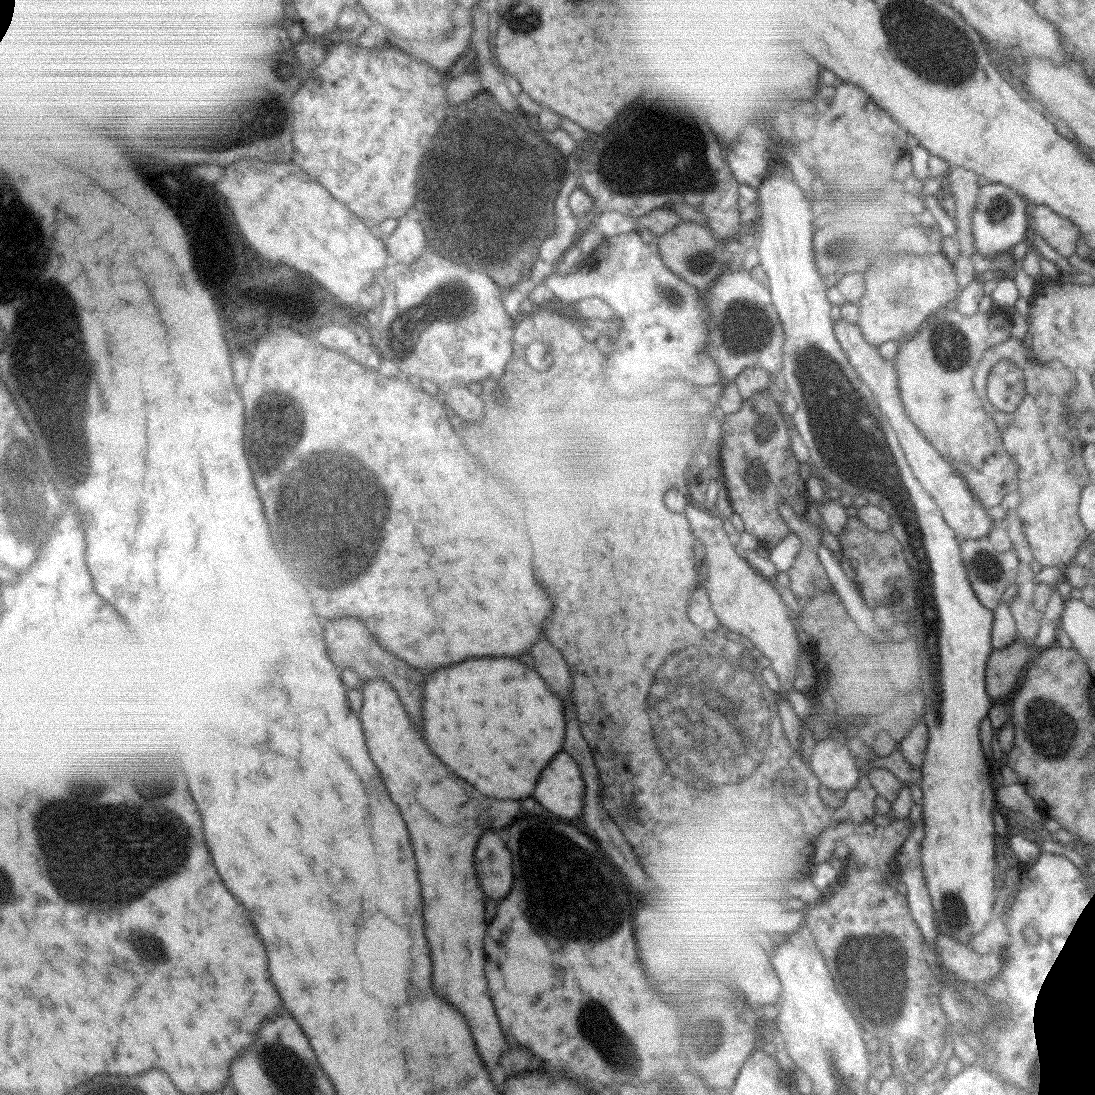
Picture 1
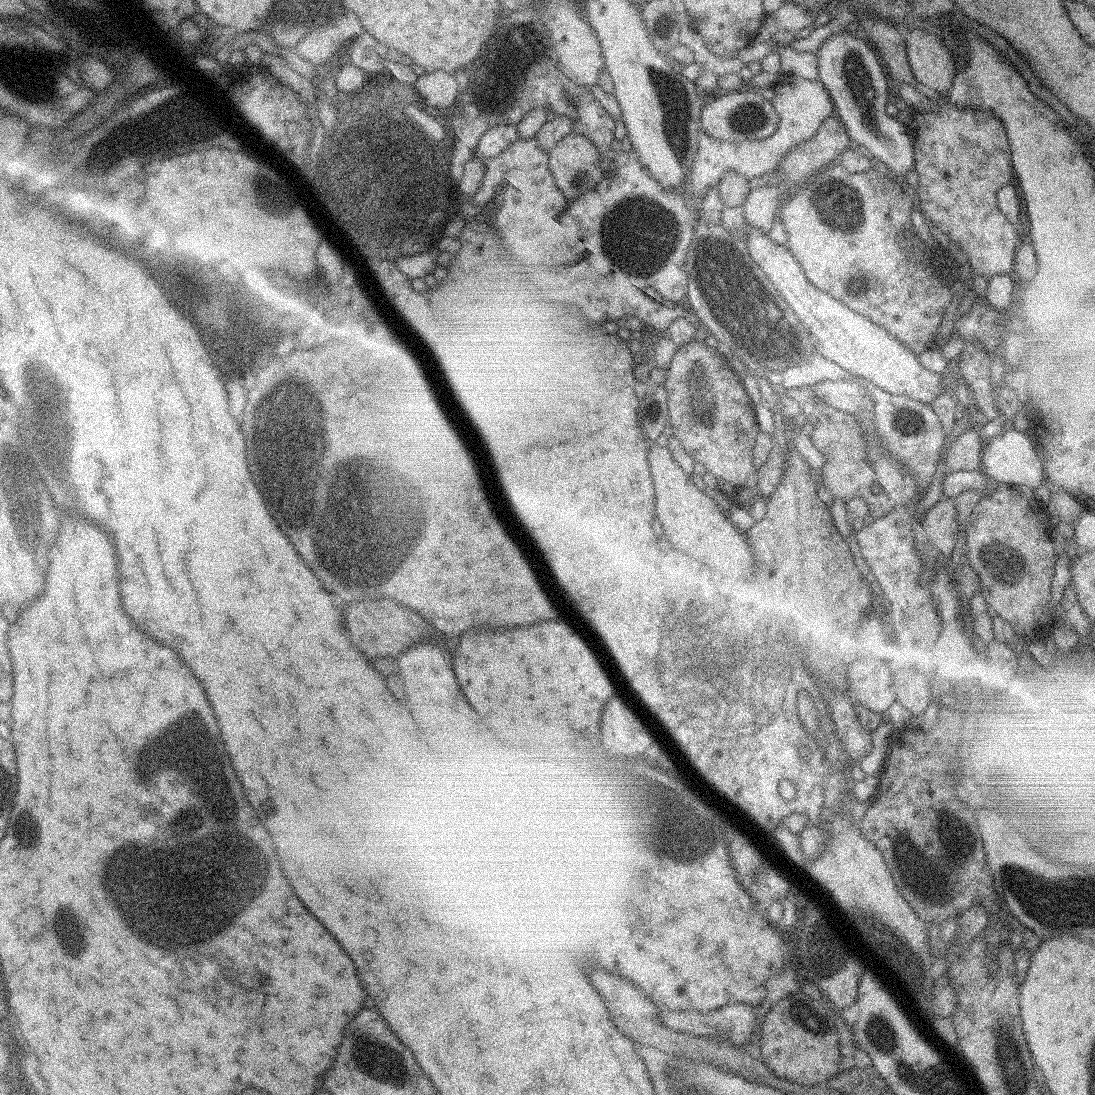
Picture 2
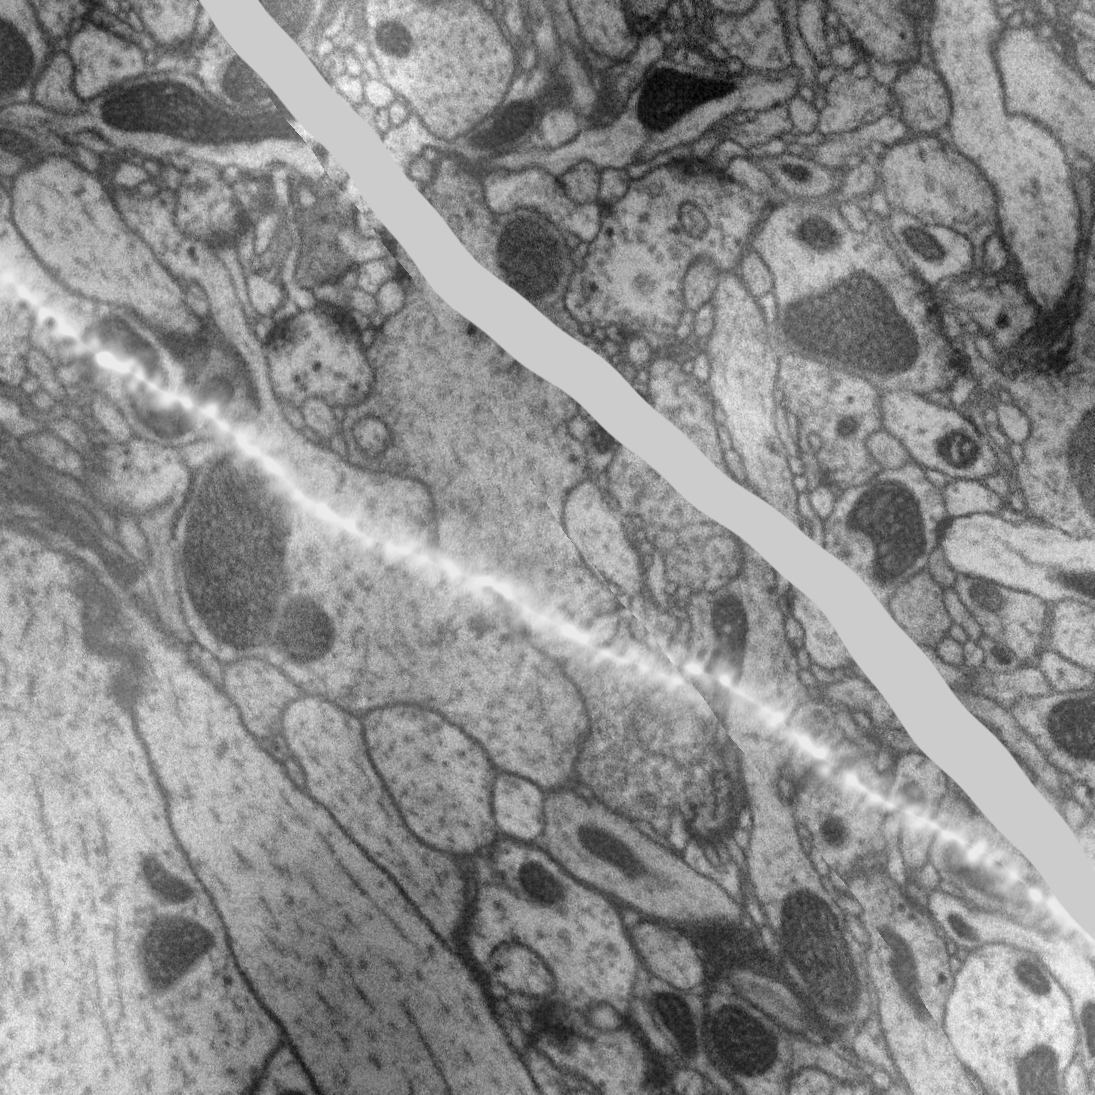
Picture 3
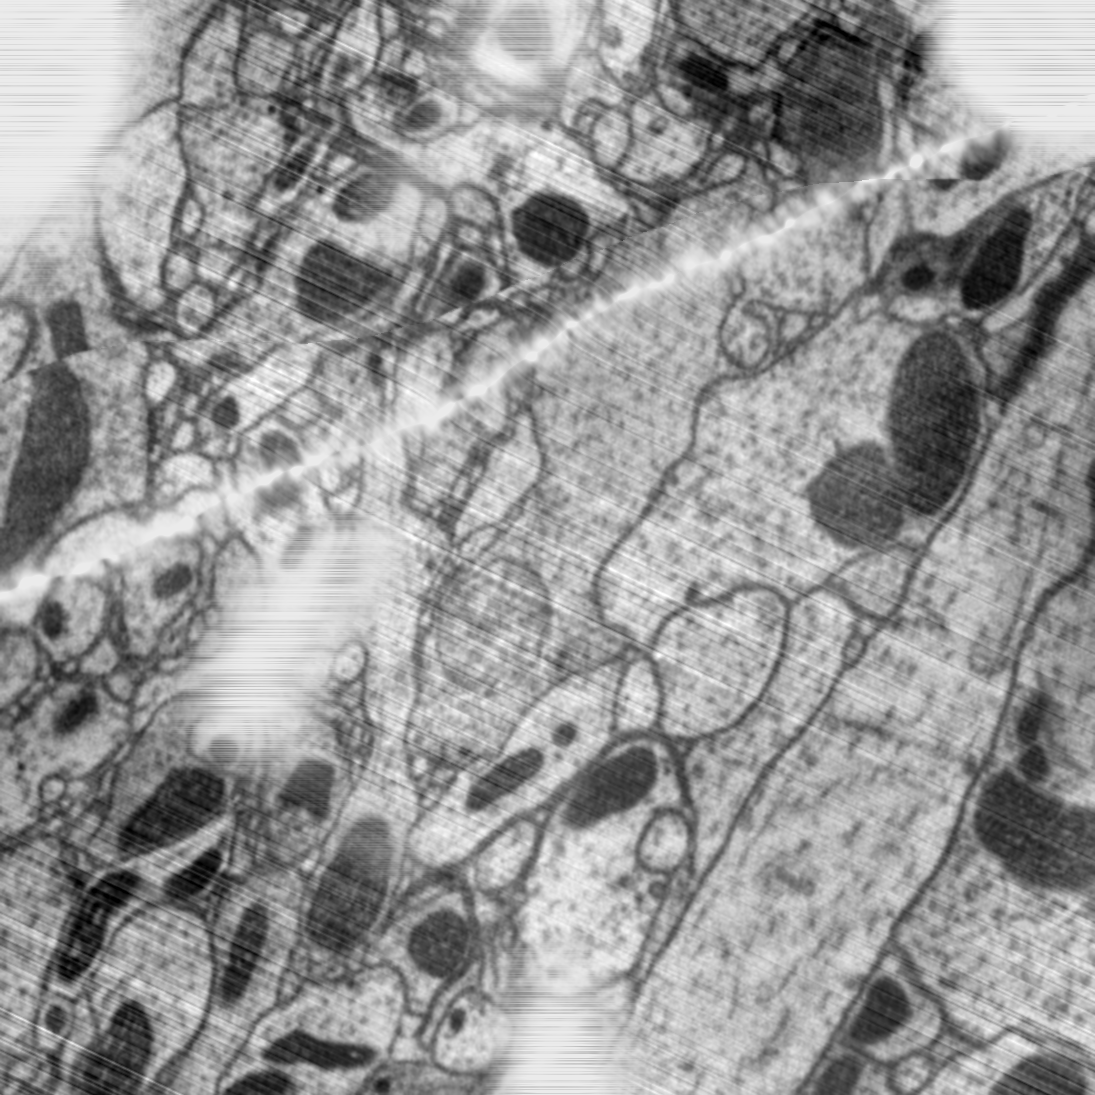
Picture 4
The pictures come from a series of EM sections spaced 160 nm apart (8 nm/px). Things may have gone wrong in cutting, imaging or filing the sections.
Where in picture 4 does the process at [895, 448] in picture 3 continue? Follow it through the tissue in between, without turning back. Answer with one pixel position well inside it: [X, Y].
[301, 408]

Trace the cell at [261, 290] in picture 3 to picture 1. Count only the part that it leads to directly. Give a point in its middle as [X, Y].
[406, 245]

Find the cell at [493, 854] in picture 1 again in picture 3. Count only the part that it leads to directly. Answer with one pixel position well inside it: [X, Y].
[523, 973]

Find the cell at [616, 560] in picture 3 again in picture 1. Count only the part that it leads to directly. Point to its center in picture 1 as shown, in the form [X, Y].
[744, 602]

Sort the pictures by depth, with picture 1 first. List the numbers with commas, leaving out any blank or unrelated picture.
1, 2, 4, 3

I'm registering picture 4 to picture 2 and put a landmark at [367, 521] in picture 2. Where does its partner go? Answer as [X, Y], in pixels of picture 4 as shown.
[867, 493]

